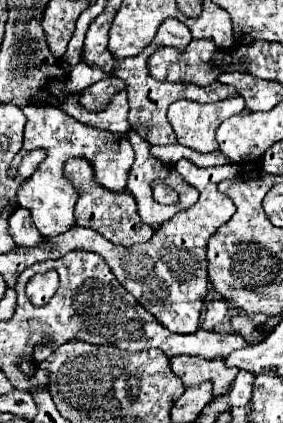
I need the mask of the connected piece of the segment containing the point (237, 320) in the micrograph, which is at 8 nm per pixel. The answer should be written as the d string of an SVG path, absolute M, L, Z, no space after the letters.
M235 316L231 320L231 328L233 328L233 332L249 338L249 344L257 344L263 338L263 334L257 334L257 324L247 320L247 318L243 318L243 316Z

